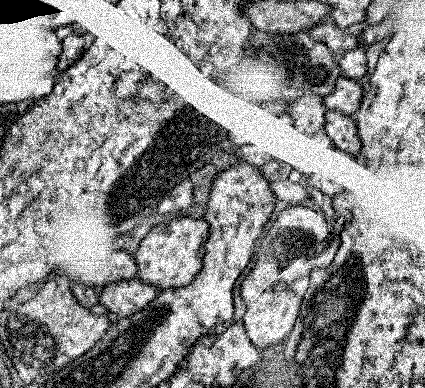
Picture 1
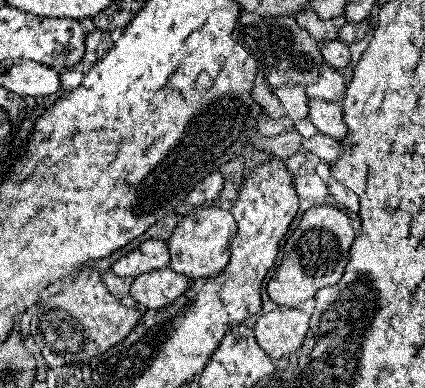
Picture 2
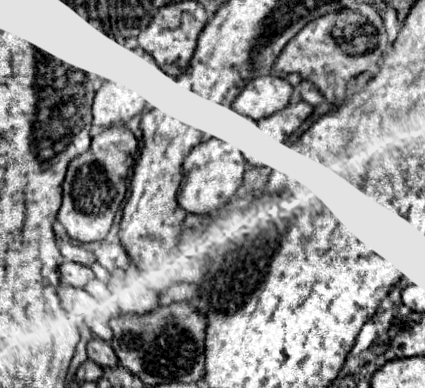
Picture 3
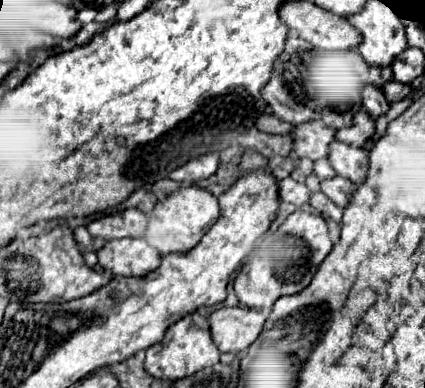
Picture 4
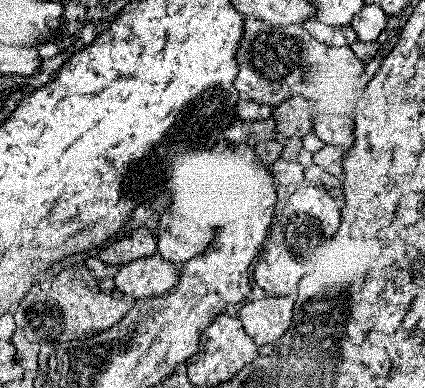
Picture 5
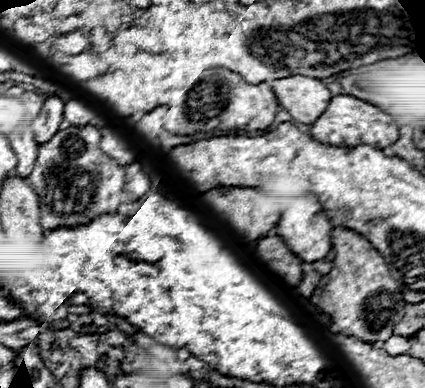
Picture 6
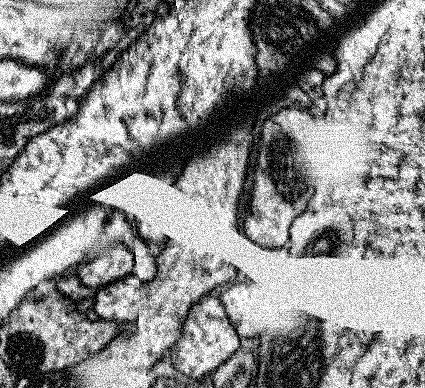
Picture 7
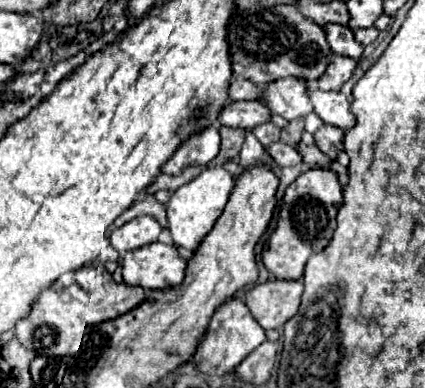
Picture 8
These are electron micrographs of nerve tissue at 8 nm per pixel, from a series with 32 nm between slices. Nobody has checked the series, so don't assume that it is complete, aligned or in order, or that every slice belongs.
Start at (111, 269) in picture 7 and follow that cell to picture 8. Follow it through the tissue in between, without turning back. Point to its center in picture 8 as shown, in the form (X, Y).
(145, 230)

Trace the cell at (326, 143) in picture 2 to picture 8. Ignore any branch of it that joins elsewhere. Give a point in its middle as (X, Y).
(331, 140)

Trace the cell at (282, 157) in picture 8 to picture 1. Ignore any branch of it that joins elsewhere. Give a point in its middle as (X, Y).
(286, 190)

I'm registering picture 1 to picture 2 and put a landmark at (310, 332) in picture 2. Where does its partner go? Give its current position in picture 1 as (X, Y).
(297, 319)

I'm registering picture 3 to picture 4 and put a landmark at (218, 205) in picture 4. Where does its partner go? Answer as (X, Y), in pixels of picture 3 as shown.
(182, 208)

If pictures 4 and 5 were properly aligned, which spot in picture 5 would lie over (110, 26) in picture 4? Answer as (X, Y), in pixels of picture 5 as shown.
(73, 55)

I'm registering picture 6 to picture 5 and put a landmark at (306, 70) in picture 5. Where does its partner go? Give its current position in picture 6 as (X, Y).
(71, 151)

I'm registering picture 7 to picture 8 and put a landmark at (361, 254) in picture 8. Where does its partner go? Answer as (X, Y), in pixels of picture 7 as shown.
(344, 202)

